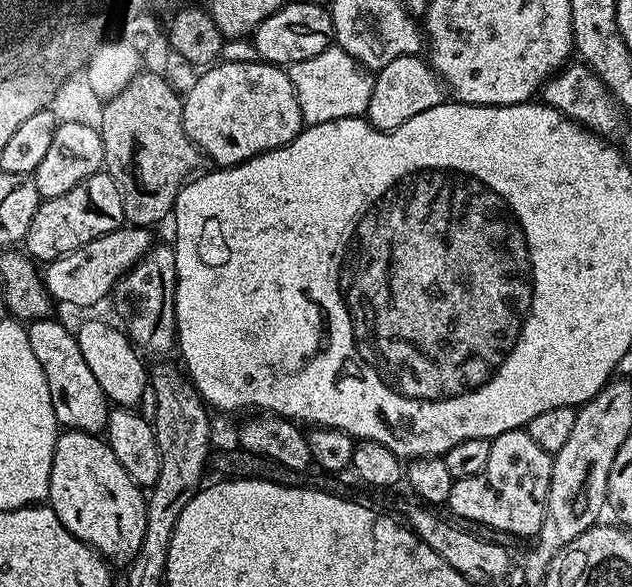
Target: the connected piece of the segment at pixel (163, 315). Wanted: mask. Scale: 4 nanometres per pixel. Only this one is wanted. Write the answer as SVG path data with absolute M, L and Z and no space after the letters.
M155 244L116 287L118 310L126 317L126 323L124 323L126 337L139 351L147 355L150 353L166 356L169 355L166 354L169 350L175 349L178 333L175 314L178 282L173 245Z

